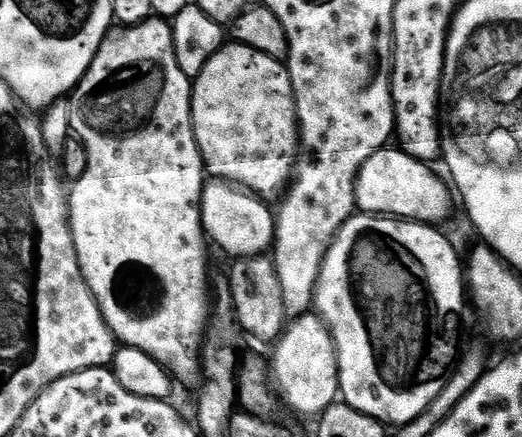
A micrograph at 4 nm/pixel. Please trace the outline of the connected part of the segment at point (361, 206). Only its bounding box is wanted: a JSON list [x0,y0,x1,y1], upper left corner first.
[357,148,456,224]

